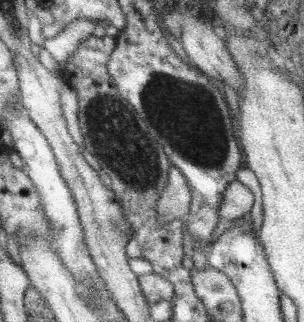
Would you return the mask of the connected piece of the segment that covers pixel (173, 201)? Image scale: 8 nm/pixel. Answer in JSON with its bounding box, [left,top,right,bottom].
[159,165,191,224]

